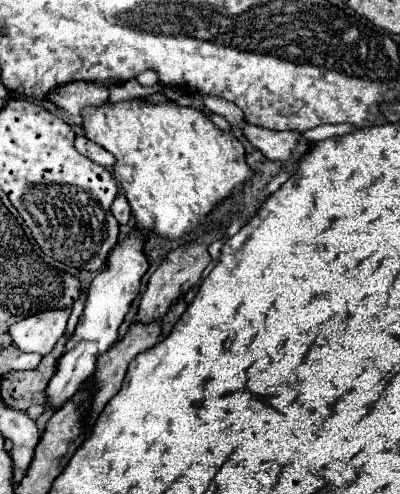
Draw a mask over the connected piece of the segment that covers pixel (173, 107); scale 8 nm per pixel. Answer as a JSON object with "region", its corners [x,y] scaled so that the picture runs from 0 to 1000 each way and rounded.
{"region":[[[320,200],[270,209],[250,221],[210,221],[205,237],[210,273],[290,318],[285,358],[310,383],[350,468],[380,468],[415,484],[450,484],[515,451],[520,435],[560,403],[580,399],[590,383],[605,383],[635,358],[635,346],[615,330],[605,289],[585,273],[545,265],[520,233],[480,217],[450,217],[435,204],[420,204],[420,213],[360,213],[340,200]]]}

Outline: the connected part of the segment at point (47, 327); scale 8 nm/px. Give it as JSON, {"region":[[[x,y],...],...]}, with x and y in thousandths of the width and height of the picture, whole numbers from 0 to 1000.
{"region":[[[125,626],[100,630],[80,642],[65,642],[60,650],[45,650],[20,666],[30,678],[30,694],[50,702],[50,711],[85,711],[100,719],[120,719],[140,690],[165,674],[165,650],[175,642],[180,626]]]}

